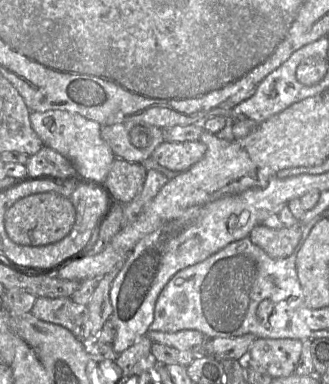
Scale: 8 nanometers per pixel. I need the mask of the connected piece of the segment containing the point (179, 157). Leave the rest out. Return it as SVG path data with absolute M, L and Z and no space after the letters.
M163 141L152 152L159 165L175 172L182 172L197 163L206 153L207 146L196 141Z

